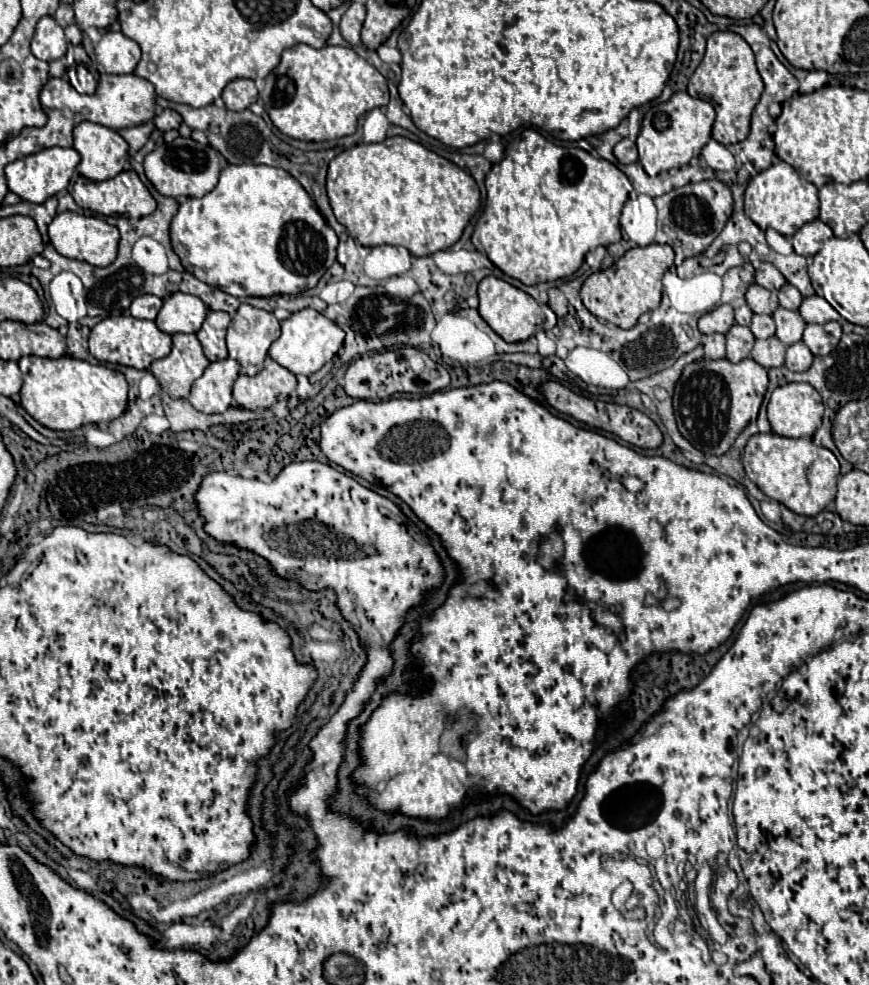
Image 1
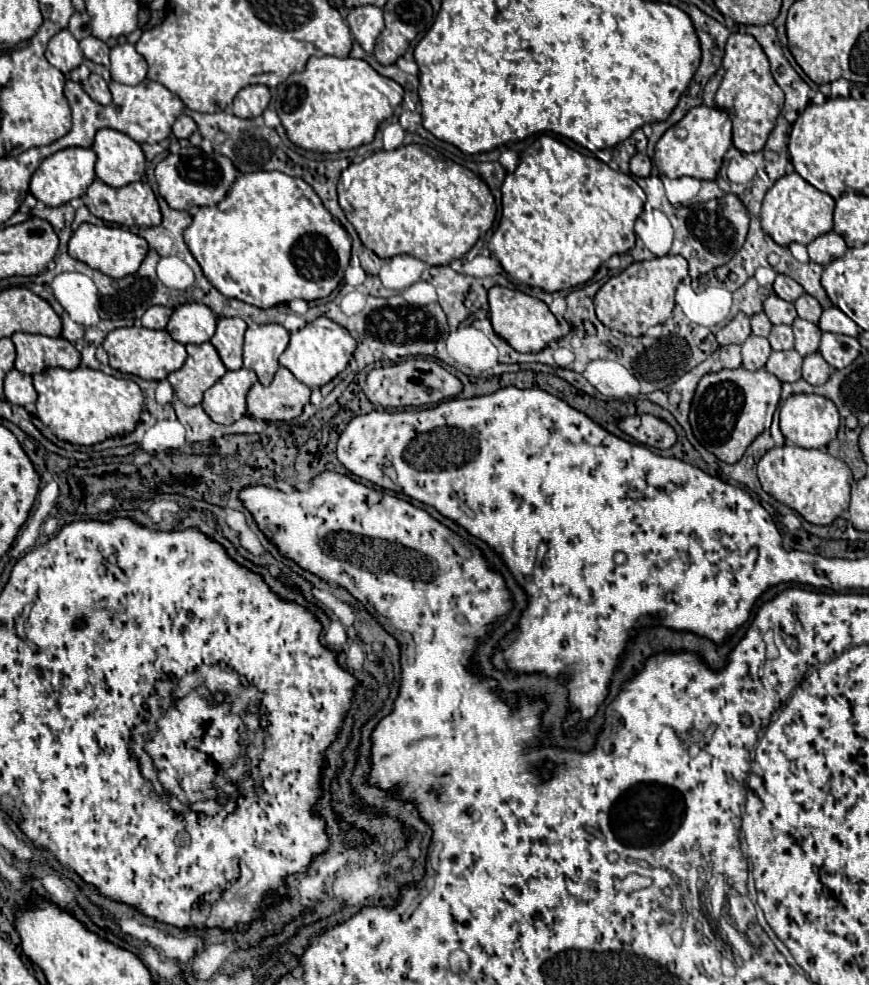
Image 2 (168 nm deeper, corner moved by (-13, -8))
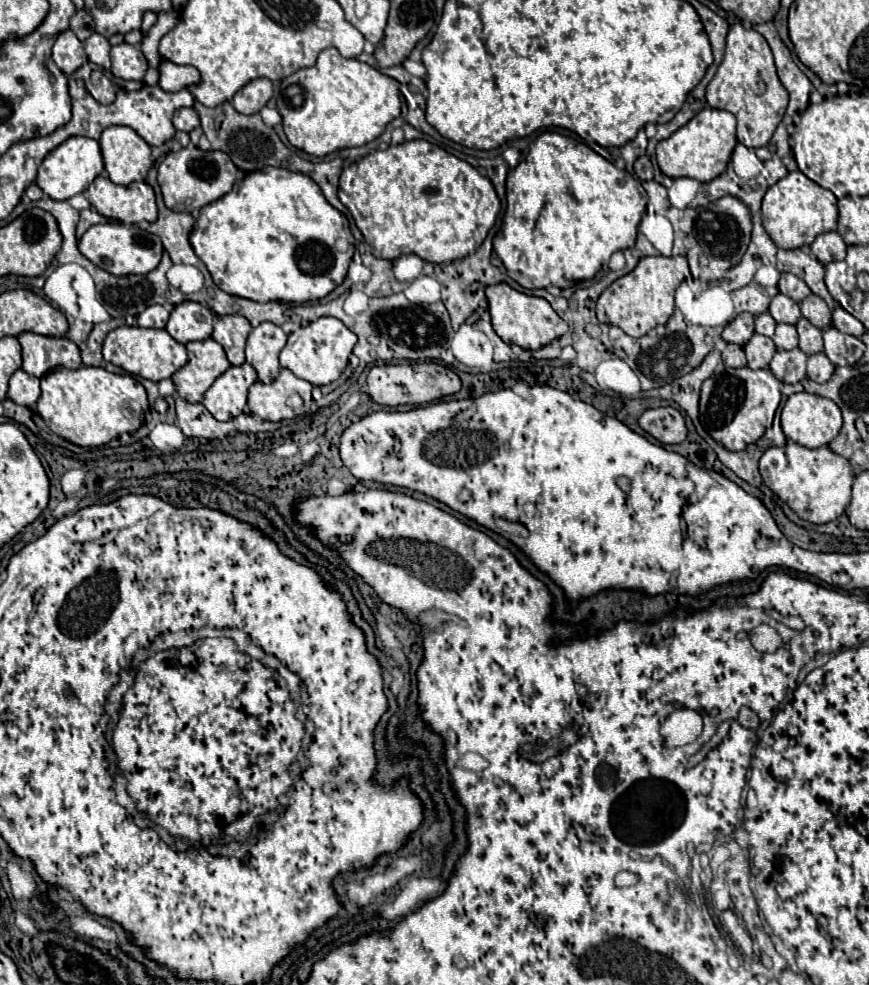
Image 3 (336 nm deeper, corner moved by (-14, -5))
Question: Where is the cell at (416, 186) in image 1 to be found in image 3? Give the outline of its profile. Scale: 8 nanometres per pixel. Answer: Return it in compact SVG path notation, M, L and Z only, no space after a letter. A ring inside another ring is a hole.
M424 139L404 141L386 151L374 151L346 167L339 178L338 197L350 209L358 229L374 253L390 261L404 253L420 255L430 263L446 263L472 255L486 239L500 211L500 199L496 197L488 177L482 177L470 163Z

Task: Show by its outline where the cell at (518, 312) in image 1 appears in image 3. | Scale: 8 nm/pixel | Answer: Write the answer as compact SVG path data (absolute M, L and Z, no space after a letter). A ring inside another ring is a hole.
M506 283L486 287L485 295L488 300L488 311L492 315L492 327L500 335L500 339L508 345L518 345L522 349L534 351L542 349L544 345L562 337L568 331L566 321L560 319L556 311L550 307L550 303L542 297L520 293Z

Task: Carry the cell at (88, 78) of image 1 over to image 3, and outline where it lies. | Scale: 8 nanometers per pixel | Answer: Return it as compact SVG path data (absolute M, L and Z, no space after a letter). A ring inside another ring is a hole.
M92 71L86 89L99 103L112 103L116 97L116 87L102 71Z

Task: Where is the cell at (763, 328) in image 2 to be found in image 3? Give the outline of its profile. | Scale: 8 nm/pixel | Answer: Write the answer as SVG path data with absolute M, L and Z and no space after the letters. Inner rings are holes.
M760 313L756 317L756 333L766 335L766 337L772 337L774 335L774 329L776 329L776 321L772 319L770 313Z

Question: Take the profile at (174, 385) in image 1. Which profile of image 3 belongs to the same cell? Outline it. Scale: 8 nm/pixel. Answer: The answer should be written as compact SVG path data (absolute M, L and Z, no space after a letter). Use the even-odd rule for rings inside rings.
M214 339L188 343L190 361L172 375L176 391L188 403L202 401L212 383L230 367L224 349Z

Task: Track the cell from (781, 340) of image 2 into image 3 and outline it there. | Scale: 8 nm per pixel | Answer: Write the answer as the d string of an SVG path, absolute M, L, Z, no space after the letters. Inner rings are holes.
M778 323L776 325L776 335L774 335L774 343L780 351L788 351L798 347L798 333L794 325L786 325L786 323Z

